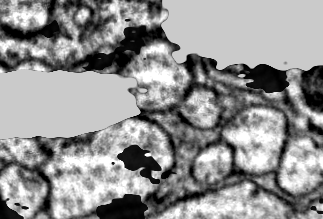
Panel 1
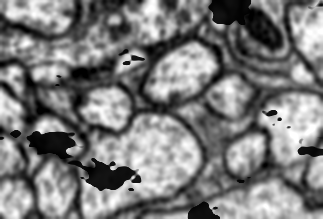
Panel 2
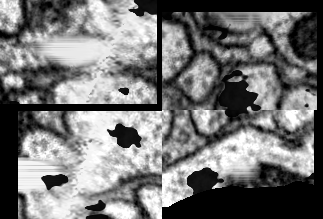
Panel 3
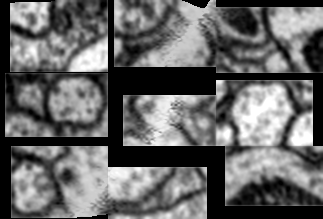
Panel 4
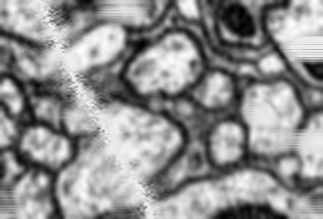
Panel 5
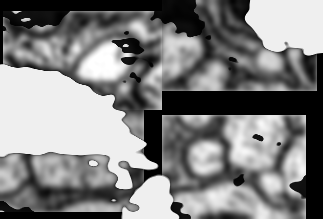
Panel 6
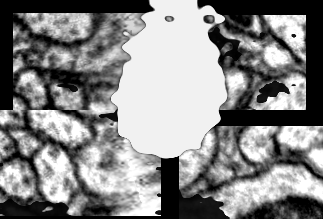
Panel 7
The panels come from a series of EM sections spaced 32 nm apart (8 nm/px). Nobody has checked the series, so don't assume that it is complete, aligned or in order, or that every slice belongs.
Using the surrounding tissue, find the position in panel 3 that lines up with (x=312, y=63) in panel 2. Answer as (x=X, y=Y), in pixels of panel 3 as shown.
(x=272, y=39)

